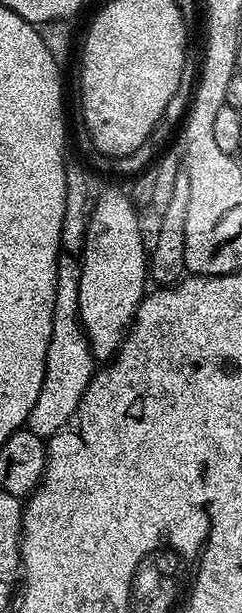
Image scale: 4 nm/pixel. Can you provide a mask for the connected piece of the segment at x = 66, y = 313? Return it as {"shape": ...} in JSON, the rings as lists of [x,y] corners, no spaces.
{"shape":[[[60,250],[54,295],[53,331],[50,333],[49,350],[46,354],[45,378],[37,403],[33,405],[26,421],[27,429],[44,439],[50,439],[72,418],[97,369],[87,335],[80,324],[81,267],[82,262],[74,252]]]}

